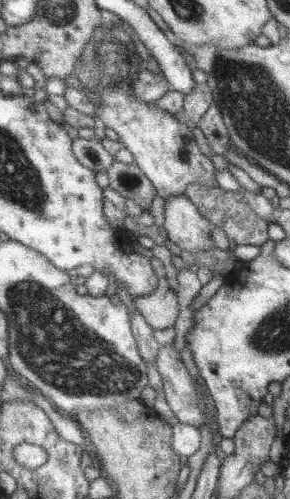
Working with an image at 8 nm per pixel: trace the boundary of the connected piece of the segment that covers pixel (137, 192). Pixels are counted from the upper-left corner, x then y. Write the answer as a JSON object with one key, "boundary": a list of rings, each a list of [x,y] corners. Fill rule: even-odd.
{"boundary":[[[116,160],[107,172],[112,189],[125,199],[132,199],[144,211],[151,208],[158,190],[137,163],[125,164]]]}

